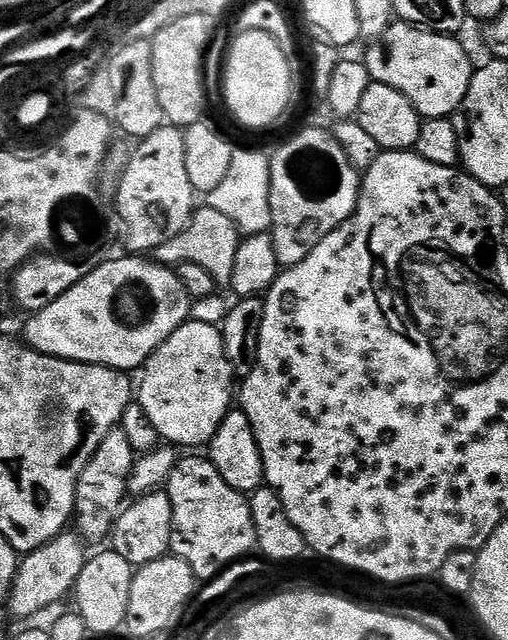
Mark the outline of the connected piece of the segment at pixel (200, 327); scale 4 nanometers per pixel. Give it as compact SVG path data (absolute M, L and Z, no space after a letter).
M188 319L147 359L141 369L143 381L137 384L137 402L149 414L149 422L157 430L160 441L182 450L199 450L210 445L217 426L227 417L233 408L233 388L231 383L237 380L235 369L225 354L222 331L214 324Z

